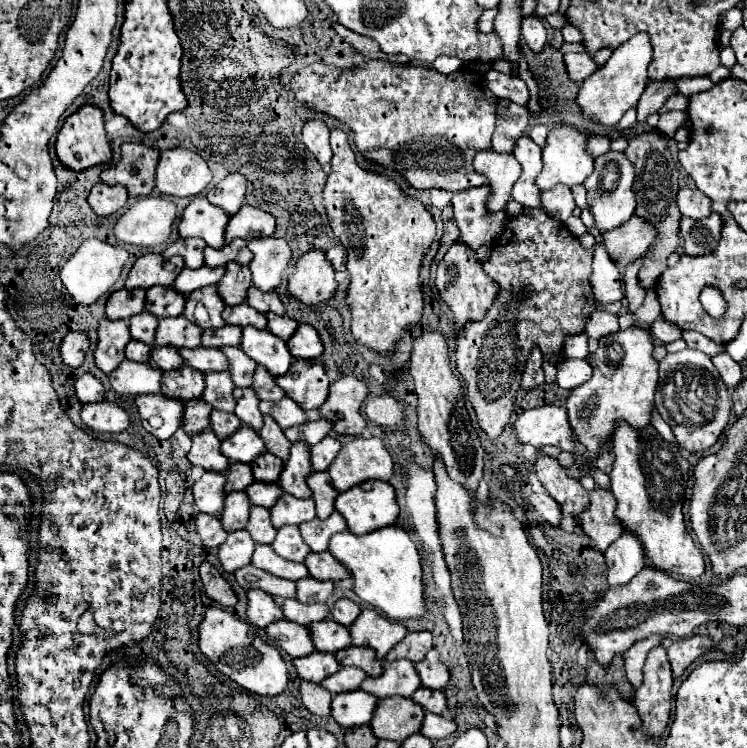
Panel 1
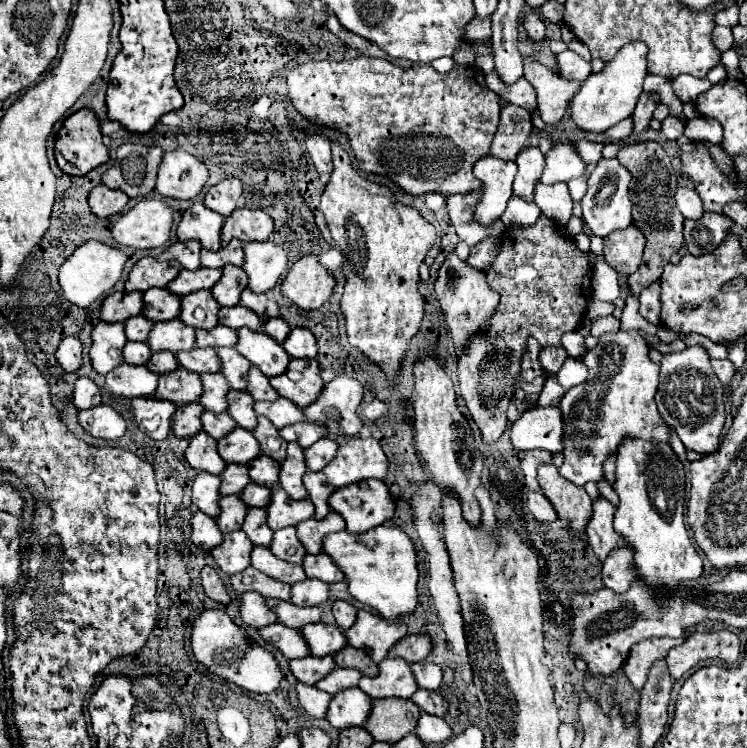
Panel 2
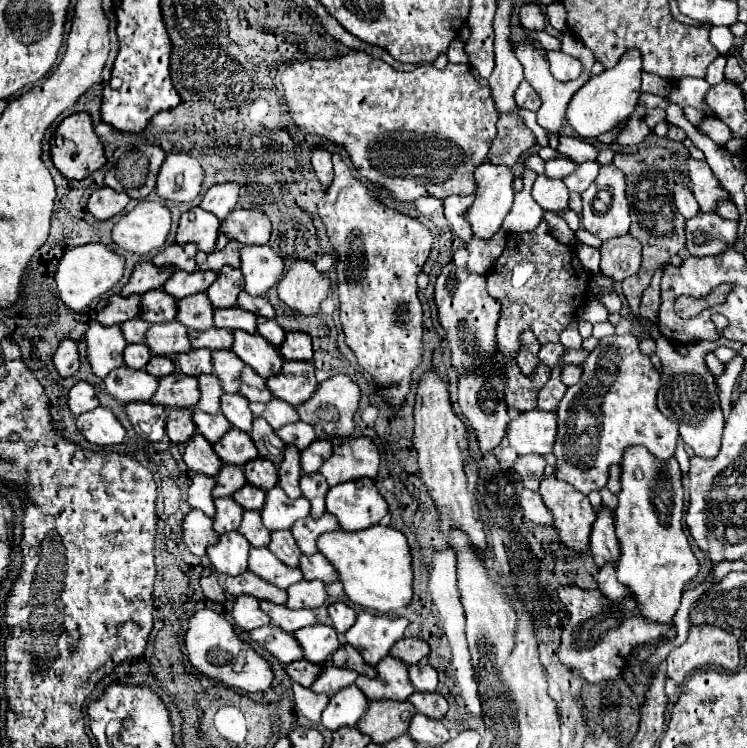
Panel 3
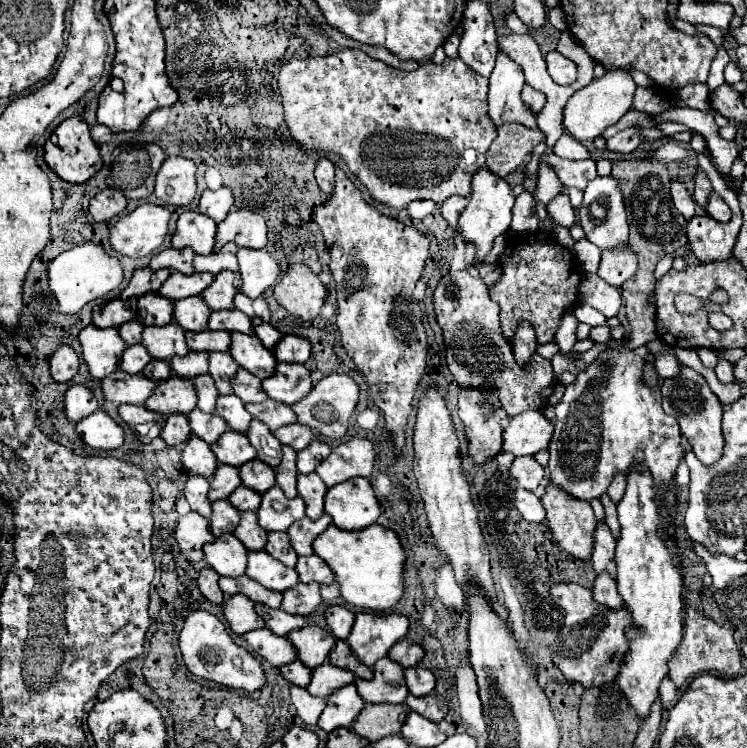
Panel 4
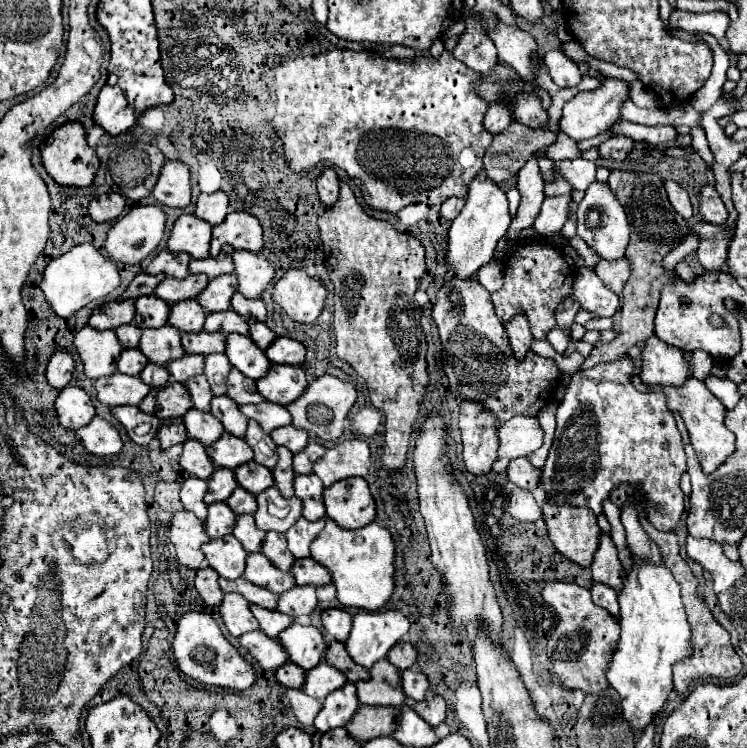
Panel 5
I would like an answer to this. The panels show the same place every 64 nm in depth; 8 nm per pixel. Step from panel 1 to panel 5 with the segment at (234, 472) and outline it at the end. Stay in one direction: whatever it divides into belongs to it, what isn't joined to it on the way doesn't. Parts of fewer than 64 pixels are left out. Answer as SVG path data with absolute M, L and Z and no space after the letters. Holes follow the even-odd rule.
M216 468L214 474L208 478L208 492L204 496L204 502L224 502L236 490L236 486L236 476L230 468Z

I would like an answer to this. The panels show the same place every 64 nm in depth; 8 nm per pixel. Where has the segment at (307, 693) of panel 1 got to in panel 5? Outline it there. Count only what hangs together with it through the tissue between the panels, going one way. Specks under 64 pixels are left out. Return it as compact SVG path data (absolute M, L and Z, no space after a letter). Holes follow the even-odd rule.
M290 688L286 692L288 700L290 700L290 706L296 714L296 718L300 720L302 726L312 726L314 724L314 718L318 716L320 708L322 708L322 702L316 700L316 698L310 698L308 694L304 694L302 690L296 690L296 688Z

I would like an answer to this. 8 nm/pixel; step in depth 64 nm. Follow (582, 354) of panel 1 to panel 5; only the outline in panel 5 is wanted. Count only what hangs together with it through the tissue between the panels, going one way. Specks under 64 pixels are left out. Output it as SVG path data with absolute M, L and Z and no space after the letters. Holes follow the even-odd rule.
M552 328L550 332L548 332L548 340L550 340L550 344L556 348L556 352L564 352L566 348L568 348L568 344L570 344L570 336L566 336L566 332L562 332L560 328Z

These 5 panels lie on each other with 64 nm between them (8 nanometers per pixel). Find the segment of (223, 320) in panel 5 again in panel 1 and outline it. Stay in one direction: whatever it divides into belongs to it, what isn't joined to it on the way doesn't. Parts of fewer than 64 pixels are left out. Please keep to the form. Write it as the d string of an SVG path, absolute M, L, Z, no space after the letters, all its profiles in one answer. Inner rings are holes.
M246 302L236 304L236 306L226 306L224 308L224 320L226 320L226 324L232 324L232 326L242 326L242 328L254 326L254 328L260 328L260 330L264 330L266 324L268 324L266 316L260 316L260 312L256 312Z

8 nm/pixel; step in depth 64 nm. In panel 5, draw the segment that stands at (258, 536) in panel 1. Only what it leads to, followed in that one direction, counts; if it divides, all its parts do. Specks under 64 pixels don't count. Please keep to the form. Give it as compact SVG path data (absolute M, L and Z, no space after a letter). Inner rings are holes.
M252 514L238 516L232 534L242 542L242 546L244 546L246 552L260 552L264 536L266 536L264 530L256 528L256 522L254 522Z

